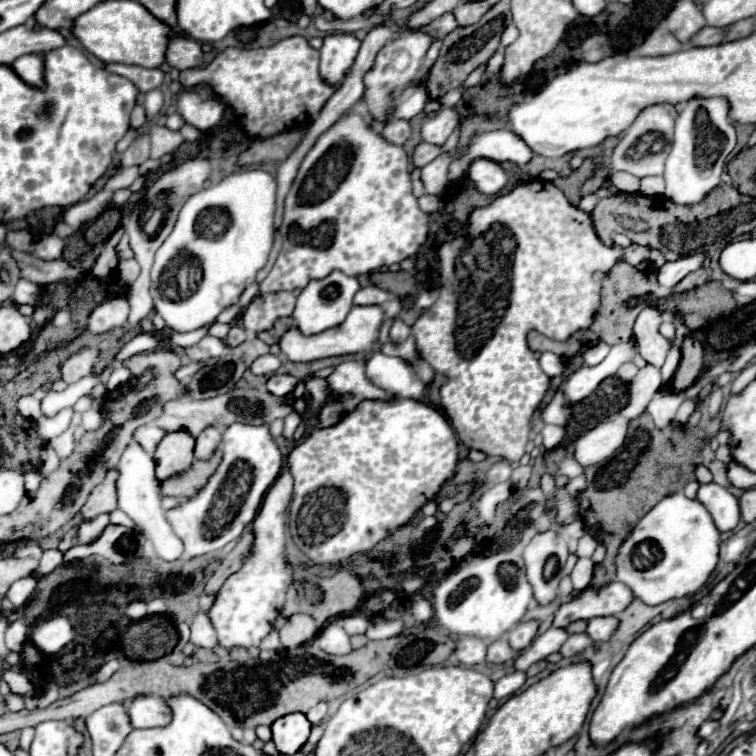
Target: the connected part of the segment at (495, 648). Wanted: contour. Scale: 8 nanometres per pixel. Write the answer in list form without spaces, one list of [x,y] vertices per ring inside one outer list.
[[[505,636],[489,642],[489,646],[487,646],[487,662],[491,662],[491,664],[505,664],[505,662],[513,660],[515,656],[517,656],[517,652],[509,646],[509,640]]]

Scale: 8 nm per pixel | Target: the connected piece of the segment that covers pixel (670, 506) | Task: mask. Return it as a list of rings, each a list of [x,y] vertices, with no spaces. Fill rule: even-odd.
[[[683,492],[669,494],[637,522],[629,538],[625,538],[625,542],[621,544],[615,558],[617,580],[627,584],[633,596],[649,606],[657,606],[671,598],[695,594],[707,582],[709,574],[713,572],[719,560],[719,540],[721,540],[721,532],[717,530],[711,514],[701,502],[687,498]]]

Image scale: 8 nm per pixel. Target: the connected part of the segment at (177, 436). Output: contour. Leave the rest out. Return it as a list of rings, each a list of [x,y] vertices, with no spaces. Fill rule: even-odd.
[[[187,428],[165,434],[155,450],[155,472],[157,480],[169,478],[169,474],[177,474],[177,470],[185,470],[189,462],[193,462],[195,438]]]

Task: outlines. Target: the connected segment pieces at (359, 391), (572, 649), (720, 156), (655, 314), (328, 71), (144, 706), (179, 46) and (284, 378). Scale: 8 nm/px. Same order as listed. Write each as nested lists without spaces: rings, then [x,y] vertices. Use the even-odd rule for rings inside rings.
[[[345,360],[345,362],[337,364],[337,366],[333,368],[333,372],[325,378],[325,382],[327,382],[327,386],[329,386],[329,396],[327,396],[327,400],[325,400],[323,406],[319,406],[319,408],[315,408],[315,410],[311,412],[311,422],[313,422],[315,428],[323,430],[323,428],[335,426],[335,424],[337,424],[339,420],[343,420],[349,412],[357,410],[359,404],[365,402],[365,400],[383,400],[383,402],[393,402],[393,400],[397,400],[397,398],[391,396],[387,390],[375,386],[375,384],[367,378],[367,374],[365,374],[365,364],[367,364],[365,360]]]
[[[571,634],[571,636],[567,638],[567,642],[561,646],[559,652],[561,652],[563,656],[573,656],[573,654],[583,652],[589,644],[591,644],[591,638],[589,638],[587,634]]]
[[[691,98],[681,104],[681,110],[675,118],[673,146],[665,162],[665,196],[673,202],[699,202],[721,182],[729,154],[737,146],[735,120],[731,120],[729,110],[731,104],[727,98]],[[701,110],[705,116],[701,116]]]
[[[645,306],[641,314],[635,320],[633,336],[637,338],[637,348],[641,356],[653,364],[653,366],[663,366],[665,356],[669,352],[669,342],[659,334],[659,324],[667,318],[665,312],[659,312],[653,306]]]
[[[331,34],[323,40],[319,50],[321,54],[321,78],[331,84],[339,86],[349,68],[353,66],[361,42],[353,34]]]
[[[141,694],[127,704],[127,716],[133,728],[165,726],[165,722],[169,722],[169,708],[163,698]]]
[[[177,32],[169,34],[169,44],[167,44],[167,52],[165,52],[165,62],[169,66],[175,66],[179,70],[187,70],[187,68],[197,68],[203,60],[203,50],[201,44],[193,38],[185,38]]]
[[[273,374],[269,380],[267,380],[267,392],[271,392],[273,396],[287,396],[293,392],[293,388],[297,386],[297,378],[295,376],[289,376],[289,374]]]

